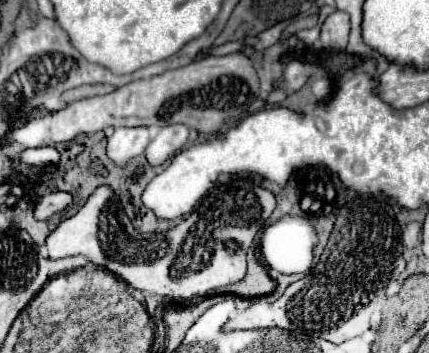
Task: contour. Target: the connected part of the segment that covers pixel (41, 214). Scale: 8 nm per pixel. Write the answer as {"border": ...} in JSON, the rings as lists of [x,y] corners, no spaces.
{"border":[[[54,191],[50,195],[44,195],[36,201],[34,205],[34,217],[44,221],[44,219],[50,219],[52,215],[56,213],[62,213],[66,207],[70,207],[74,201],[74,195],[72,193],[66,193],[66,191]]]}

